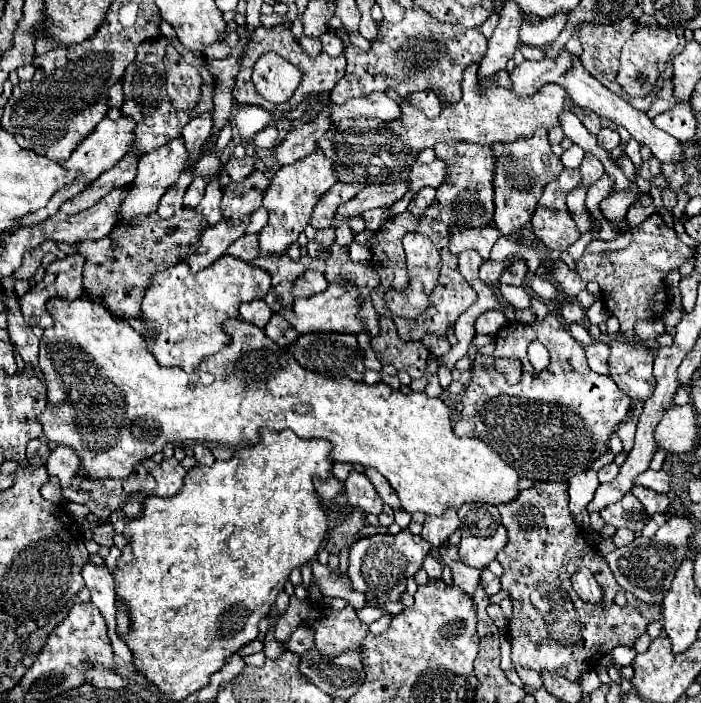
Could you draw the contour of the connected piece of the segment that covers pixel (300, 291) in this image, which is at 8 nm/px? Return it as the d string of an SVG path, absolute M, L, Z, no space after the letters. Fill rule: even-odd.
M306 271L296 283L294 283L294 297L312 297L316 293L326 291L328 281L320 271Z

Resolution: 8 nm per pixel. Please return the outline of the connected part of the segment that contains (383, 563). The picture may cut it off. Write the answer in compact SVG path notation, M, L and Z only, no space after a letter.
M400 531L396 535L364 537L350 547L348 577L356 591L366 593L368 601L376 599L378 605L398 601L402 591L406 591L406 579L412 577L422 567L422 561L428 553L430 543L410 531Z

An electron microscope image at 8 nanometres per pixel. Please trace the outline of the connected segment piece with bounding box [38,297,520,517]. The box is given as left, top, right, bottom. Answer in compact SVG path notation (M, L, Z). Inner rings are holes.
M50 299L48 301L48 313L52 315L54 319L54 325L50 329L44 331L42 339L40 339L40 359L38 359L38 365L46 377L46 399L48 399L48 405L46 409L40 413L40 423L44 427L44 435L50 443L54 445L66 445L70 449L74 449L78 455L80 455L80 477L90 477L90 479L106 479L106 477L112 477L112 479L126 479L134 465L138 465L142 459L146 457L152 457L154 453L162 451L162 447L166 443L182 443L182 441L188 441L188 439L194 439L194 441L204 441L204 443L218 443L218 445L224 445L224 447L244 447L244 445L254 445L258 441L258 429L262 427L270 427L274 431L282 431L282 429L292 429L298 437L302 439L326 439L332 443L332 451L330 451L330 459L334 461L348 461L348 463L358 463L362 467L374 467L378 469L386 479L388 483L394 487L394 491L398 493L400 497L400 503L402 507L408 511L408 513L414 513L414 511L424 511L428 515L436 515L440 517L448 507L454 507L458 509L460 505L464 503L494 503L494 505L504 505L504 503L512 503L512 499L516 499L520 495L518 491L518 471L514 471L514 467L510 467L506 461L500 459L500 455L496 455L496 451L492 451L492 447L488 447L484 441L480 439L474 439L474 437L456 437L452 433L452 421L450 421L450 409L448 405L444 407L444 401L442 399L428 399L428 395L422 391L422 393L408 393L404 395L402 391L396 391L392 389L390 385L386 385L384 381L378 381L376 385L366 385L362 381L352 381L348 377L324 377L320 373L314 373L314 371L308 371L304 367L300 367L300 363L296 363L294 355L286 349L286 357L284 357L284 347L278 347L262 329L254 327L252 323L244 323L240 319L234 319L234 333L230 333L230 343L220 349L218 353L214 353L212 357L206 357L202 363L206 365L200 365L202 371L208 371L214 375L214 381L204 385L198 377L198 373L186 373L184 369L180 367L162 367L156 363L154 355L146 349L146 339L144 335L136 333L126 321L118 321L112 317L112 313L108 313L102 305L96 305L88 299L74 299L74 301L66 301L66 299Z

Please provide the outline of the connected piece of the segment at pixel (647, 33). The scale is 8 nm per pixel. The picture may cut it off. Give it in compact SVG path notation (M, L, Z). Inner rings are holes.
M640 25L634 35L628 39L622 48L620 57L620 71L618 71L618 83L630 97L642 97L654 89L654 85L666 69L666 61L670 53L678 47L676 33L668 28L652 25ZM638 75L644 75L648 83L640 85Z

